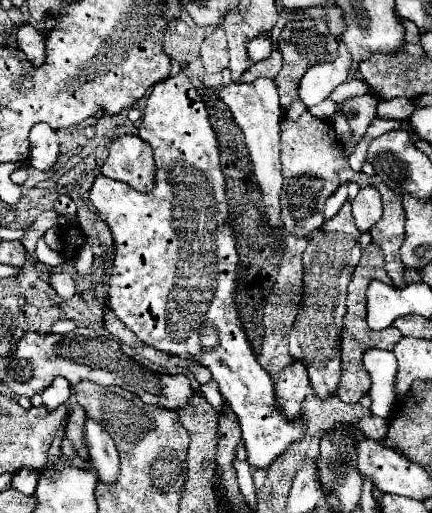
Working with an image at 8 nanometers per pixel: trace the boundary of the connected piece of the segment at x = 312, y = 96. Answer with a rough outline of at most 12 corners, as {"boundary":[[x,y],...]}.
{"boundary":[[340,44],[334,62],[312,66],[300,80],[306,106],[330,98],[346,82],[350,52]]}

